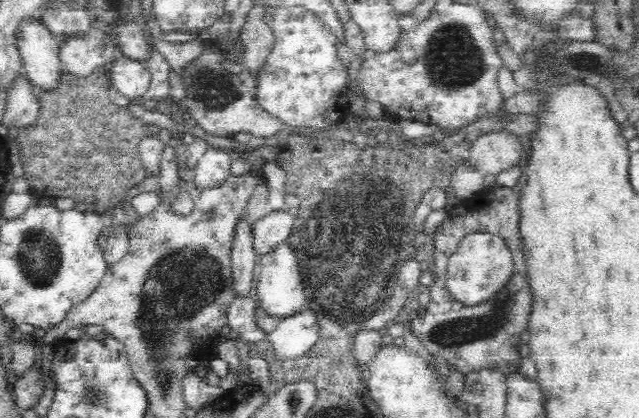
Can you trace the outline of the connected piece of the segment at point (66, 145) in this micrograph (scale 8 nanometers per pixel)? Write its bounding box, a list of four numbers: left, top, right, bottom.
[16,66,151,217]

